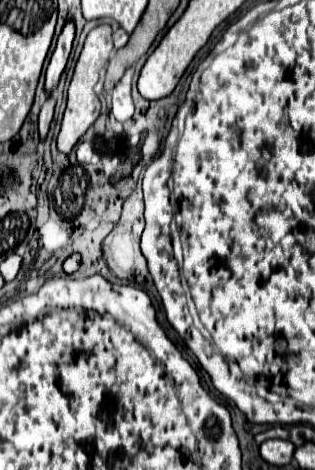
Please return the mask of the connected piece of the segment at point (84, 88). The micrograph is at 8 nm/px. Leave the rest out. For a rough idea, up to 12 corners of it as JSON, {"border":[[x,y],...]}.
{"border":[[111,26],[93,28],[69,84],[57,148],[69,154],[97,120],[93,92],[113,50]]}

